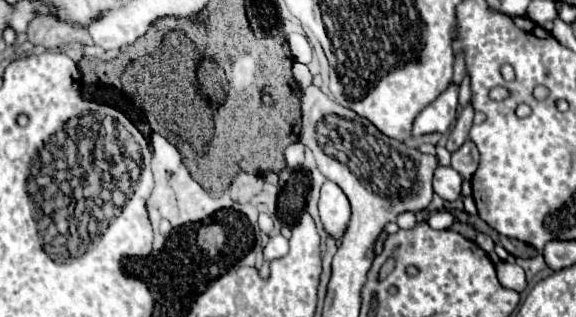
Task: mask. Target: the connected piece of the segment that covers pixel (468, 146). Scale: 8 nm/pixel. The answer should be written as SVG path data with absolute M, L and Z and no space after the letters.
M466 140L454 154L452 154L452 168L462 174L462 178L470 178L478 168L478 148L472 140Z

